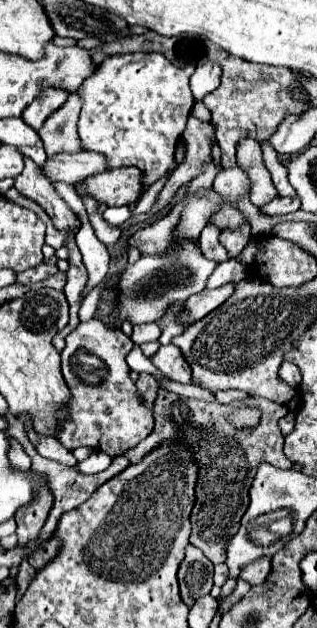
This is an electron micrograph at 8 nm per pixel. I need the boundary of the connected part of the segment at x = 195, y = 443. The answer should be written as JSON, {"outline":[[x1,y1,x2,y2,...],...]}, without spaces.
{"outline":[[159,391,153,413,155,429,141,445,125,451,123,455,131,463,139,463,147,453,161,447,163,441,179,439,193,451,193,461,197,465,197,485,195,485,195,505,191,511,191,545,199,547,203,555,217,563,225,563,225,549,237,533,237,525,249,505,249,487,261,463,271,463,273,467,291,469,293,463,283,455,283,435,277,421,287,415,287,405,273,403,265,397,243,399,243,405,261,409,261,423,255,429,233,429,223,415,233,409,233,403,209,403,203,399,187,399,169,391]]}

